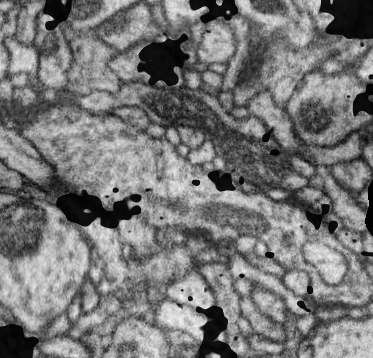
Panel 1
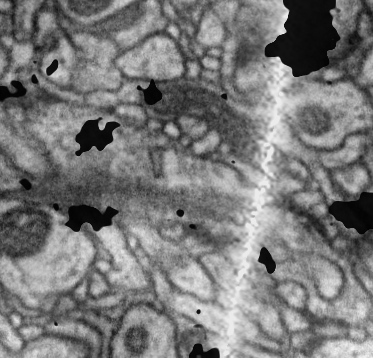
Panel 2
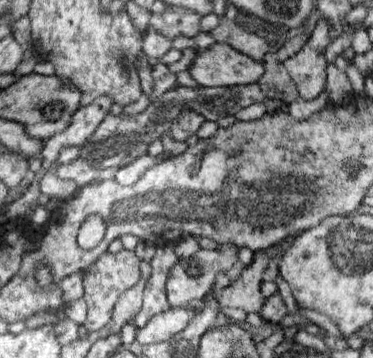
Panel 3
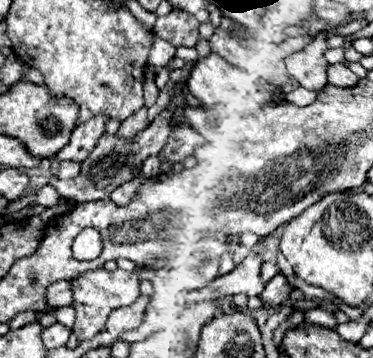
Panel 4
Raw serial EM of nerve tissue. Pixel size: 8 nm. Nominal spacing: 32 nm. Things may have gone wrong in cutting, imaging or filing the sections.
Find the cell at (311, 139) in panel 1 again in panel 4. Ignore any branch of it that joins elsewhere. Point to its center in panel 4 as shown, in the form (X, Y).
(44, 124)

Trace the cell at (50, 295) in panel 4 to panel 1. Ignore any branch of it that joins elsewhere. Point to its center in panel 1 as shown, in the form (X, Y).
(299, 284)

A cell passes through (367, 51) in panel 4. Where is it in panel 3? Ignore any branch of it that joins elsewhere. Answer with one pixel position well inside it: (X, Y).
(360, 41)

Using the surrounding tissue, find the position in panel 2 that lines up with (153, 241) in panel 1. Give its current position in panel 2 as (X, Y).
(157, 234)

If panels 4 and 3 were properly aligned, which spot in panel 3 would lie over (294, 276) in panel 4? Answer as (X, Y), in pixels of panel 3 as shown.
(292, 297)

